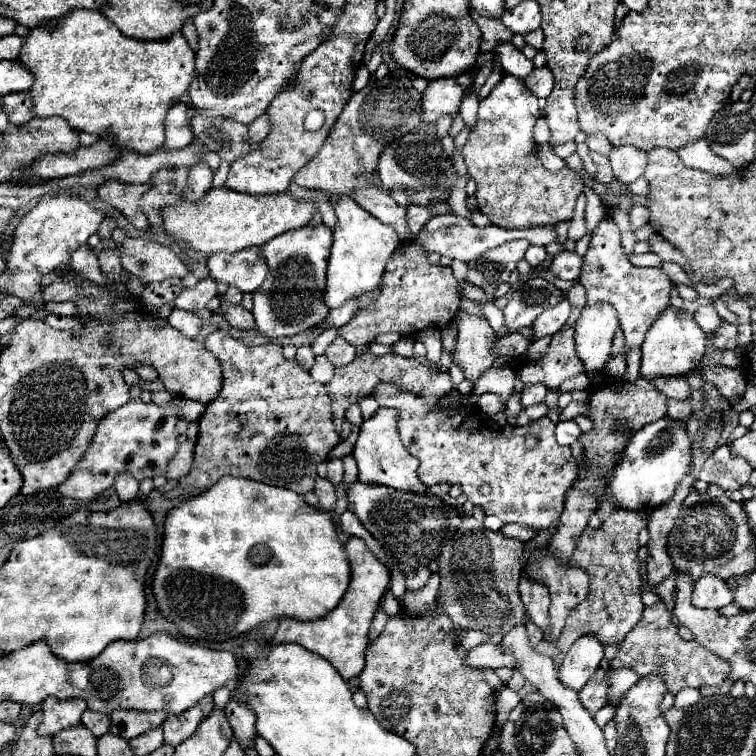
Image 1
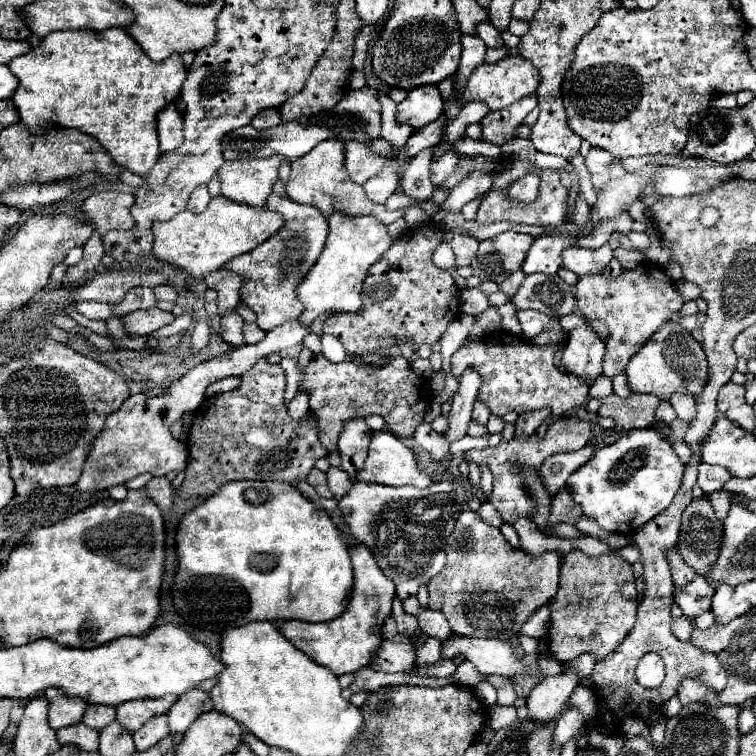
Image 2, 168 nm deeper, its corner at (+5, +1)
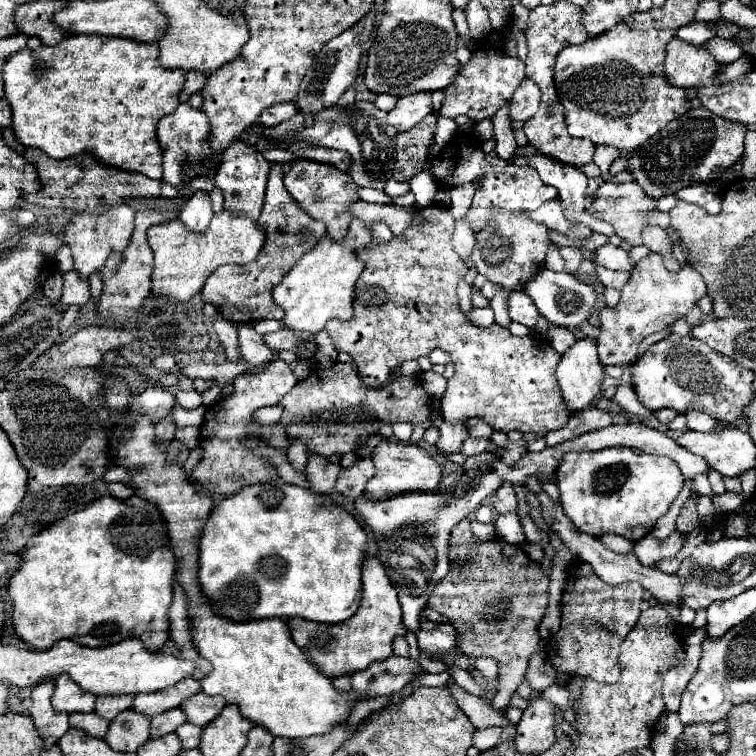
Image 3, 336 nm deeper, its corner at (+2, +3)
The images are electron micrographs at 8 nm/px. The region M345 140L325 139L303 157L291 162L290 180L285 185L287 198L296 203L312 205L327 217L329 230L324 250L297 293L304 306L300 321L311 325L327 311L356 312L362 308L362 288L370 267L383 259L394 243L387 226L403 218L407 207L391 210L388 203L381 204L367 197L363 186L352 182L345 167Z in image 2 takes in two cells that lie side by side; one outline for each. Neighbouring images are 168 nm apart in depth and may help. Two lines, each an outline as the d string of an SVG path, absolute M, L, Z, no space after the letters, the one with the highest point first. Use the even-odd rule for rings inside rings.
M325 139L324 142L315 145L312 151L292 161L290 180L285 185L287 198L296 201L296 203L312 205L327 218L332 211L341 211L341 213L352 216L374 216L385 226L403 218L407 207L394 211L389 209L388 203L381 204L371 201L363 186L352 182L345 167L344 146L344 139Z
M332 211L327 218L329 230L324 250L304 280L299 283L297 293L304 306L300 321L311 325L327 311L356 312L362 308L362 288L370 267L383 259L384 253L394 243L387 226L374 216L352 216Z

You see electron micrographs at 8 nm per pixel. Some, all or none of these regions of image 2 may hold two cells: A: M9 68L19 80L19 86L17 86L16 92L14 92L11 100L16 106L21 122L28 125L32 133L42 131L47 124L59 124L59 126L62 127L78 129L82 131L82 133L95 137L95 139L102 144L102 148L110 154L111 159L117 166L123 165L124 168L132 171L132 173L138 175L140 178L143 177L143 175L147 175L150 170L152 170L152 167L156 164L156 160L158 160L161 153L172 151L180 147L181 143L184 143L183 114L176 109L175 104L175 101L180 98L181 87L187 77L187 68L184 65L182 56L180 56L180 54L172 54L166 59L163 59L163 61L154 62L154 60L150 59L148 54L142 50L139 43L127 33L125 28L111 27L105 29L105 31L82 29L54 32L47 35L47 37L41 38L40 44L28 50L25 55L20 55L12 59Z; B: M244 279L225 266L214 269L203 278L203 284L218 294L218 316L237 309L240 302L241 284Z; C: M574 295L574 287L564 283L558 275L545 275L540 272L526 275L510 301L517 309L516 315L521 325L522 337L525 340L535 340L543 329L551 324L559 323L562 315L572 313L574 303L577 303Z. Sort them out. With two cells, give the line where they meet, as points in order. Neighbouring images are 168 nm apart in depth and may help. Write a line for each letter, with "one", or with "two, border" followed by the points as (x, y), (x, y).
A: two, border (174, 102), (166, 104), (156, 114), (158, 148), (161, 152)
B: one
C: two, border (517, 311), (531, 308), (560, 317)

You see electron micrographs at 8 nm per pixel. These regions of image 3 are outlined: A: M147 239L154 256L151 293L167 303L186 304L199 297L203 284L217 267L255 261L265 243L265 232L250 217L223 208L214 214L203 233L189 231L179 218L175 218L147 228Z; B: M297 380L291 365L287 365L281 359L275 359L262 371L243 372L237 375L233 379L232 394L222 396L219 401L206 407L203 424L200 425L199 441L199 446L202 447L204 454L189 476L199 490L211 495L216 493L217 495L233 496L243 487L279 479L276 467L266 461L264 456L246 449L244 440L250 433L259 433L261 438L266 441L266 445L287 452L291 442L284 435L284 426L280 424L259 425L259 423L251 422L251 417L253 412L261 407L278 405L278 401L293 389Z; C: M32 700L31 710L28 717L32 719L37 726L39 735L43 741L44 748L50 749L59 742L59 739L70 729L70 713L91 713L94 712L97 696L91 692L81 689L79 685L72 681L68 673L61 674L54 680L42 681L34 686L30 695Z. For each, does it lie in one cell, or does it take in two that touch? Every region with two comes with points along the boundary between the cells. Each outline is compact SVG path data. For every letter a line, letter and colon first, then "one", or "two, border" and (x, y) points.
A: one
B: one
C: two, border (54, 680), (54, 689), (51, 695), (52, 706), (58, 711), (68, 714)

